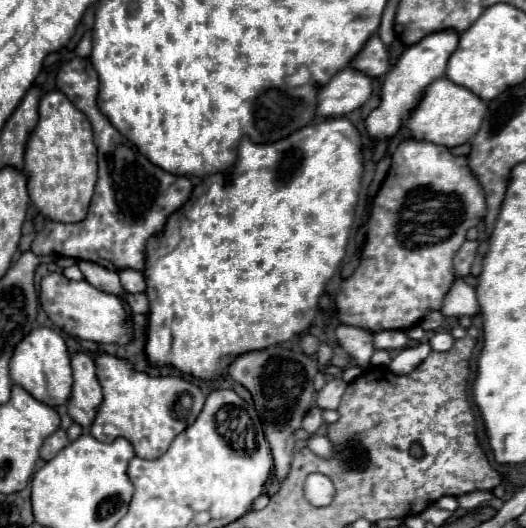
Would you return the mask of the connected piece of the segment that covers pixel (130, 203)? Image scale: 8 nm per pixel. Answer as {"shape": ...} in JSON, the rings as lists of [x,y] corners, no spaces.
{"shape":[[[74,57],[64,63],[56,75],[56,87],[78,107],[94,129],[94,143],[98,147],[98,183],[94,199],[90,203],[88,217],[80,223],[56,223],[46,221],[44,229],[32,241],[32,253],[64,255],[98,263],[106,269],[144,269],[144,243],[146,239],[164,227],[166,217],[182,207],[192,193],[188,177],[170,175],[164,169],[150,163],[130,141],[118,133],[118,129],[100,113],[96,105],[98,75],[90,59]]]}

